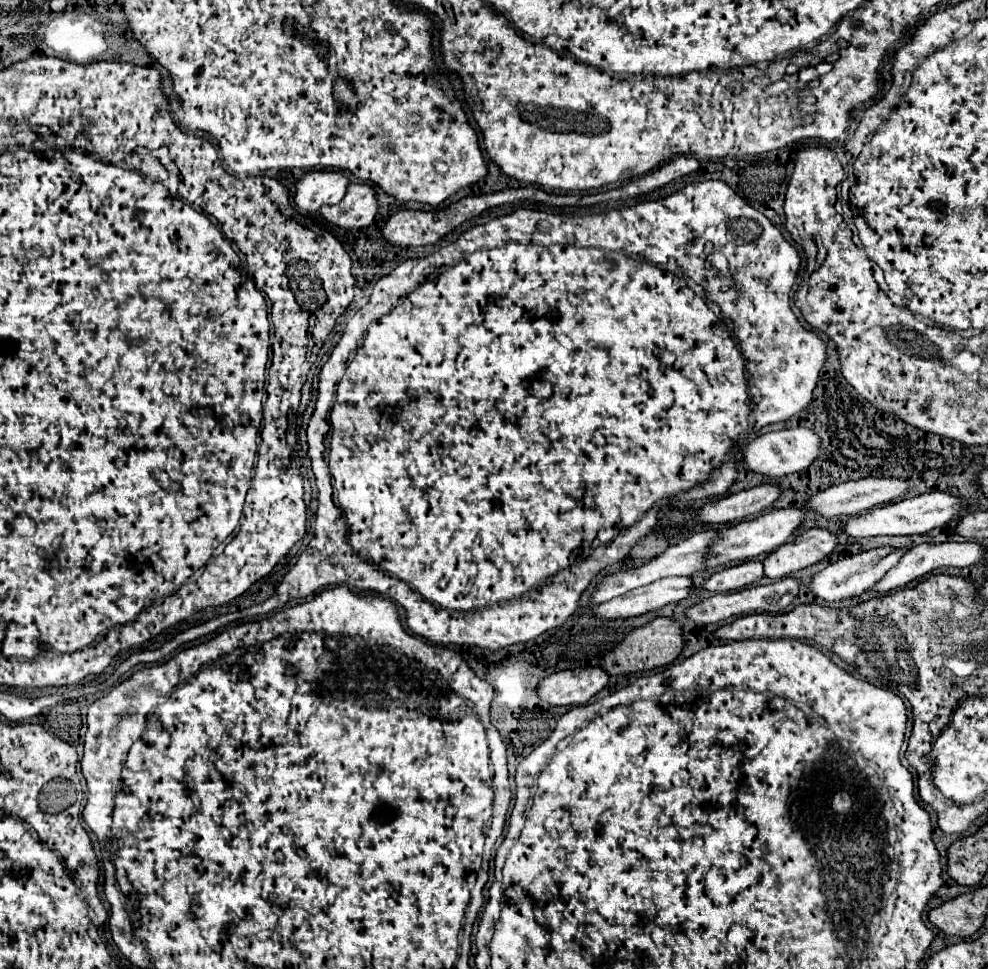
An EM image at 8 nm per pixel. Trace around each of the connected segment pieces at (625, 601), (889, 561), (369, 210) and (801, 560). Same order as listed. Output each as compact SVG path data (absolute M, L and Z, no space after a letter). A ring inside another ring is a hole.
M664 577L640 589L632 589L632 593L620 595L608 603L600 603L592 607L592 613L604 619L644 615L646 611L656 611L668 603L686 599L690 589L692 577Z
M878 547L878 549L870 549L852 557L842 557L836 563L830 563L826 569L822 569L820 573L814 575L810 587L814 591L816 597L824 599L824 601L842 601L842 599L850 599L856 595L862 595L864 591L868 591L870 587L874 587L892 567L898 565L898 561L908 553L908 549L894 549L894 547Z
M350 183L348 193L340 205L324 207L320 213L338 227L362 229L374 223L378 215L378 195L370 183Z
M806 529L790 543L784 543L764 559L764 575L772 579L786 577L828 557L838 545L838 535L828 529Z

